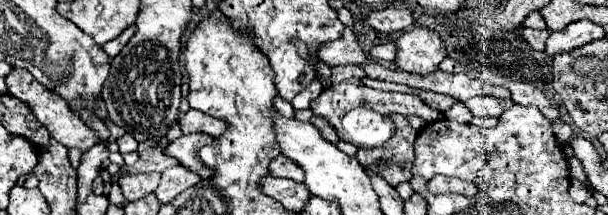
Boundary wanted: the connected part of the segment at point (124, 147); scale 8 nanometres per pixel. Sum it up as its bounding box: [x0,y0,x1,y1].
[117,133,138,154]

